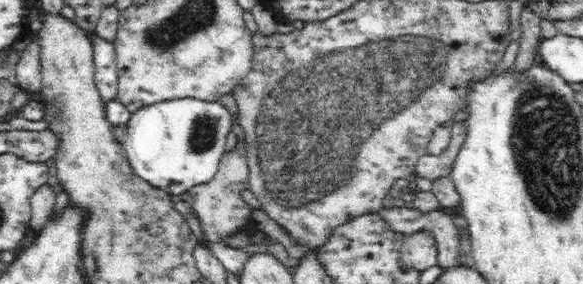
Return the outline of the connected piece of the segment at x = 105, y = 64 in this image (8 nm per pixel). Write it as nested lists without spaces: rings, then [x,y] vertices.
[[[90,34],[94,63],[94,82],[103,102],[116,100],[118,71],[114,45],[97,34]]]

